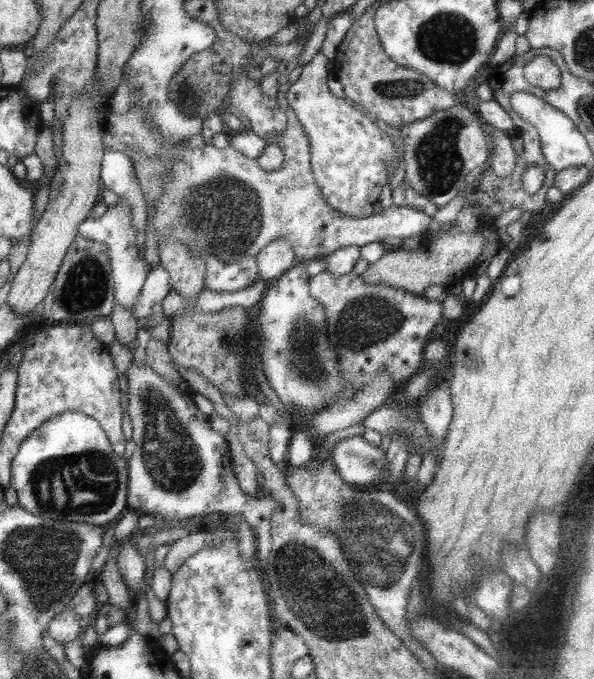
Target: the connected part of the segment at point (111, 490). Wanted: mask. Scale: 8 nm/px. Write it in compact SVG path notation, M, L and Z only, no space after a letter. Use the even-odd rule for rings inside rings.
M65 412L49 418L22 443L11 463L9 486L17 492L18 505L40 516L52 506L64 506L68 500L80 503L72 510L74 520L92 526L109 526L128 509L127 506L127 461L118 457L100 423L82 412Z

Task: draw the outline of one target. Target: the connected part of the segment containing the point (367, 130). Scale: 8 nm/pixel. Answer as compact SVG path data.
M319 50L312 60L301 68L298 80L291 84L286 92L287 103L309 138L311 169L325 201L342 214L352 218L366 218L373 214L374 204L378 202L382 188L389 182L386 167L397 167L397 146L394 145L389 132L386 134L381 131L372 121L372 117L352 106L345 98L338 98L332 94L326 84L329 71L326 64L326 56Z

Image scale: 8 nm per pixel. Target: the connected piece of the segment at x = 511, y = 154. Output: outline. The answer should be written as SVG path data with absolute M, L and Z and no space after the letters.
M486 124L491 144L491 153L486 168L497 177L512 174L516 162L516 153L512 147L512 135Z

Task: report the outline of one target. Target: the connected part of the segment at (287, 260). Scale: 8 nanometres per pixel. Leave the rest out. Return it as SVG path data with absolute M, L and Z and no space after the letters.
M284 238L270 242L255 257L258 278L267 282L280 278L296 263L294 249Z

